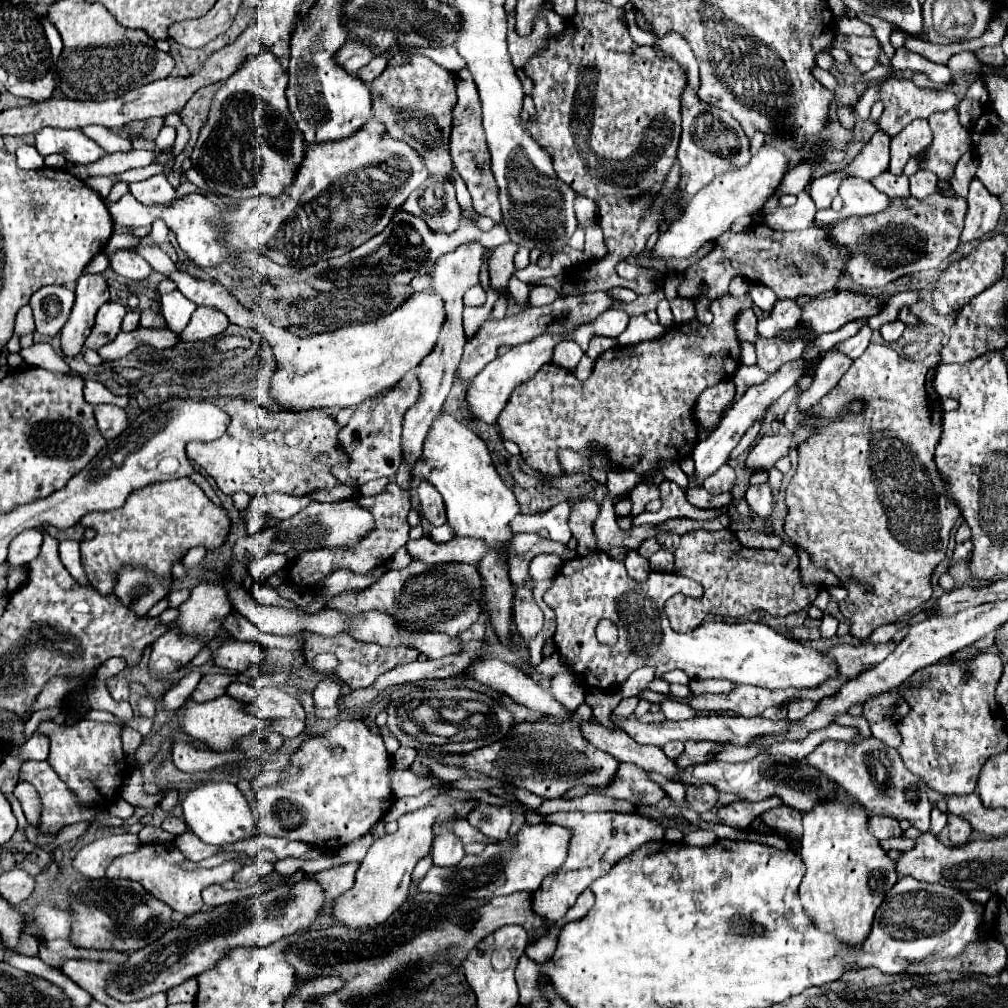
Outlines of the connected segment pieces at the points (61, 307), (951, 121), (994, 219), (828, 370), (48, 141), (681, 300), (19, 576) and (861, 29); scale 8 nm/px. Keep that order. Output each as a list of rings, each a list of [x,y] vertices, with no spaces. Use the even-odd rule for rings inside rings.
[[[47,285],[31,297],[31,309],[35,315],[35,331],[43,335],[57,335],[69,319],[75,293],[67,287]]]
[[[955,109],[931,115],[929,125],[933,131],[933,143],[923,151],[919,169],[927,169],[941,181],[947,181],[961,155],[971,149],[971,133],[959,123]]]
[[[973,179],[969,187],[969,211],[965,219],[965,229],[961,235],[961,243],[971,243],[995,229],[1001,217],[1001,203],[995,195],[991,195],[979,179]]]
[[[829,349],[823,357],[823,361],[817,365],[817,371],[815,371],[815,377],[813,377],[813,385],[801,395],[801,401],[799,401],[799,407],[805,409],[805,407],[811,407],[815,405],[823,395],[827,395],[835,385],[837,381],[843,377],[843,373],[849,369],[853,361],[847,359],[841,351],[835,351],[835,349]]]
[[[45,127],[35,135],[37,151],[47,157],[51,153],[61,153],[69,163],[95,163],[107,155],[103,147],[99,147],[93,139],[89,139],[83,131],[65,131]]]
[[[675,297],[669,301],[671,311],[675,315],[675,323],[685,323],[685,321],[693,321],[695,319],[695,303],[691,303],[685,297]]]
[[[13,567],[15,571],[11,571],[11,577],[9,577],[9,591],[15,591],[17,587],[21,587],[27,579],[27,573],[23,573],[21,567]]]
[[[841,17],[841,19],[837,21],[837,29],[839,29],[841,33],[845,33],[845,35],[871,35],[871,33],[873,33],[871,25],[863,23],[863,21],[857,19],[857,17],[853,17],[853,19]]]

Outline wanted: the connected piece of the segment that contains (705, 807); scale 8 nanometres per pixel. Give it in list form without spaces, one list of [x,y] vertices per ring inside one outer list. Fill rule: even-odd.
[[[689,785],[687,787],[687,801],[699,813],[715,809],[717,799],[719,799],[719,793],[711,785]]]

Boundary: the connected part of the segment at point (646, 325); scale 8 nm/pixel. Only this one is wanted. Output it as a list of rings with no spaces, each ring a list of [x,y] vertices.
[[[637,315],[637,317],[631,317],[627,329],[617,337],[617,341],[627,347],[627,345],[637,345],[641,341],[647,341],[647,339],[659,339],[667,329],[659,323],[651,323],[645,315]]]

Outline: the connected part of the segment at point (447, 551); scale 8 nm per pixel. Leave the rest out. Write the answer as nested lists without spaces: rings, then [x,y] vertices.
[[[421,537],[417,541],[407,541],[407,553],[415,561],[423,563],[479,563],[485,555],[487,545],[477,539],[459,539],[453,537],[449,543],[435,543],[429,537]]]

